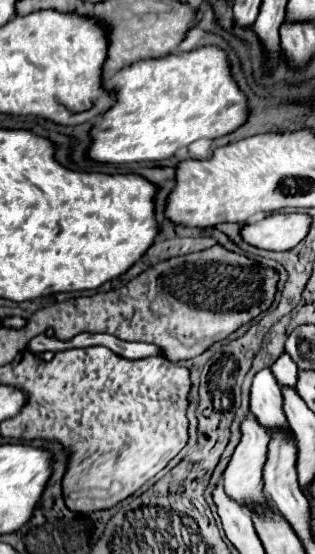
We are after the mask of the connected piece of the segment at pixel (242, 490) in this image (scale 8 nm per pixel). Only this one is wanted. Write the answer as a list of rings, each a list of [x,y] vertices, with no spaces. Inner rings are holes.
[[[254,414],[242,420],[240,432],[242,438],[224,472],[224,488],[238,502],[242,502],[242,496],[264,496],[262,464],[266,462],[266,444],[270,442],[270,434]]]

